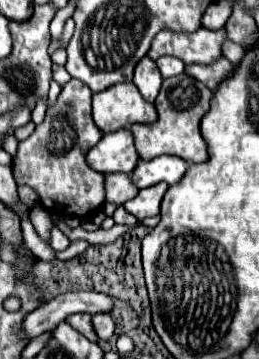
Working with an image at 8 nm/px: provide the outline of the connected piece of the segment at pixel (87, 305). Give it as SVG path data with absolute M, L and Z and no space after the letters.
M74 291L54 297L52 301L42 303L38 309L30 311L18 329L18 335L26 341L36 339L38 335L54 329L60 321L64 321L72 313L100 313L100 311L112 311L114 303L108 295L96 293L96 291Z

